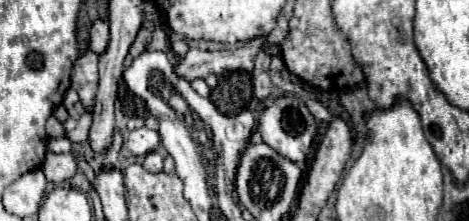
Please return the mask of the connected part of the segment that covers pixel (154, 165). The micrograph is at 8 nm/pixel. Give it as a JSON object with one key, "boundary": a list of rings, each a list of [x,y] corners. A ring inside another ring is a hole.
{"boundary":[[[148,153],[144,159],[144,169],[150,173],[160,173],[162,171],[162,157],[158,153]]]}

